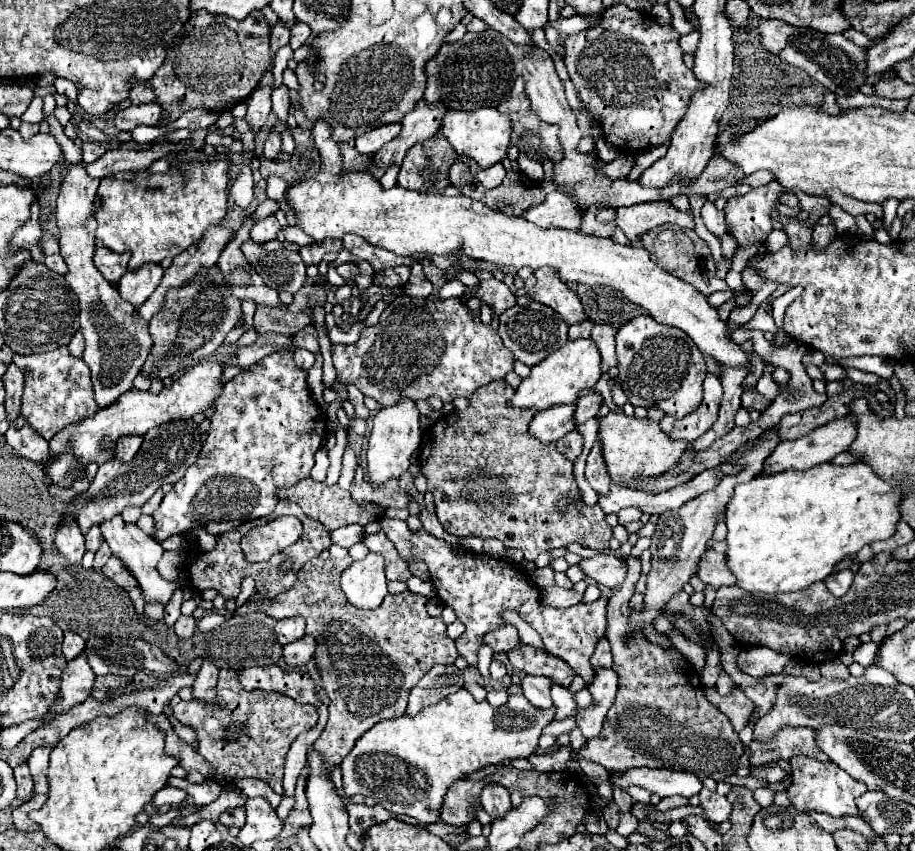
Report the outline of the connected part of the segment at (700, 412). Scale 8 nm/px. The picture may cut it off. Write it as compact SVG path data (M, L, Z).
M708 373L704 379L704 401L700 403L700 407L682 419L664 415L660 421L660 427L668 437L674 437L678 441L686 441L688 445L692 445L718 419L720 401L722 401L722 383L718 377Z

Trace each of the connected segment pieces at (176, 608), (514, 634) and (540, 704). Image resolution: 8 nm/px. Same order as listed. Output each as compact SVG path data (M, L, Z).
M176 591L168 603L168 607L164 607L164 621L166 627L172 627L176 623L176 619L182 615L180 613L180 605L182 605L182 591Z
M504 625L502 629L494 629L494 631L486 633L484 643L492 645L492 649L498 653L498 651L508 651L508 649L516 647L520 643L520 639L518 639L518 631L514 625Z
M526 675L526 677L522 679L522 691L524 691L524 697L526 697L536 709L550 709L550 707L552 707L550 681L546 681L546 677Z

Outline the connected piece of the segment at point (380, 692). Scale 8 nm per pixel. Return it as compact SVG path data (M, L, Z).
M350 555L344 559L330 557L326 561L316 557L298 571L296 583L286 593L280 593L274 599L258 599L256 603L250 603L250 605L246 603L236 609L238 615L264 611L274 619L286 619L294 615L300 615L306 619L306 635L312 635L316 641L316 651L314 651L316 671L322 681L322 689L330 701L328 723L314 745L314 749L324 755L328 765L338 765L338 761L342 761L350 753L356 739L378 721L404 715L406 705L408 705L408 693L402 693L402 691L410 691L426 675L426 671L430 671L436 663L452 665L454 659L458 657L454 641L446 633L446 625L442 623L440 617L430 617L426 613L426 607L424 607L426 597L422 595L416 595L412 591L404 591L398 595L388 593L382 605L374 611L364 611L344 601L344 593L340 589L340 575L350 565L352 565Z

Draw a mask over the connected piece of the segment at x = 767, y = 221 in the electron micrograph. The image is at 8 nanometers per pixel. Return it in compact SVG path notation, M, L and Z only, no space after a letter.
M770 181L768 185L756 187L746 195L728 199L724 207L726 221L730 225L728 235L736 239L738 247L766 243L766 237L774 229L770 215L780 205L782 193L784 187Z

